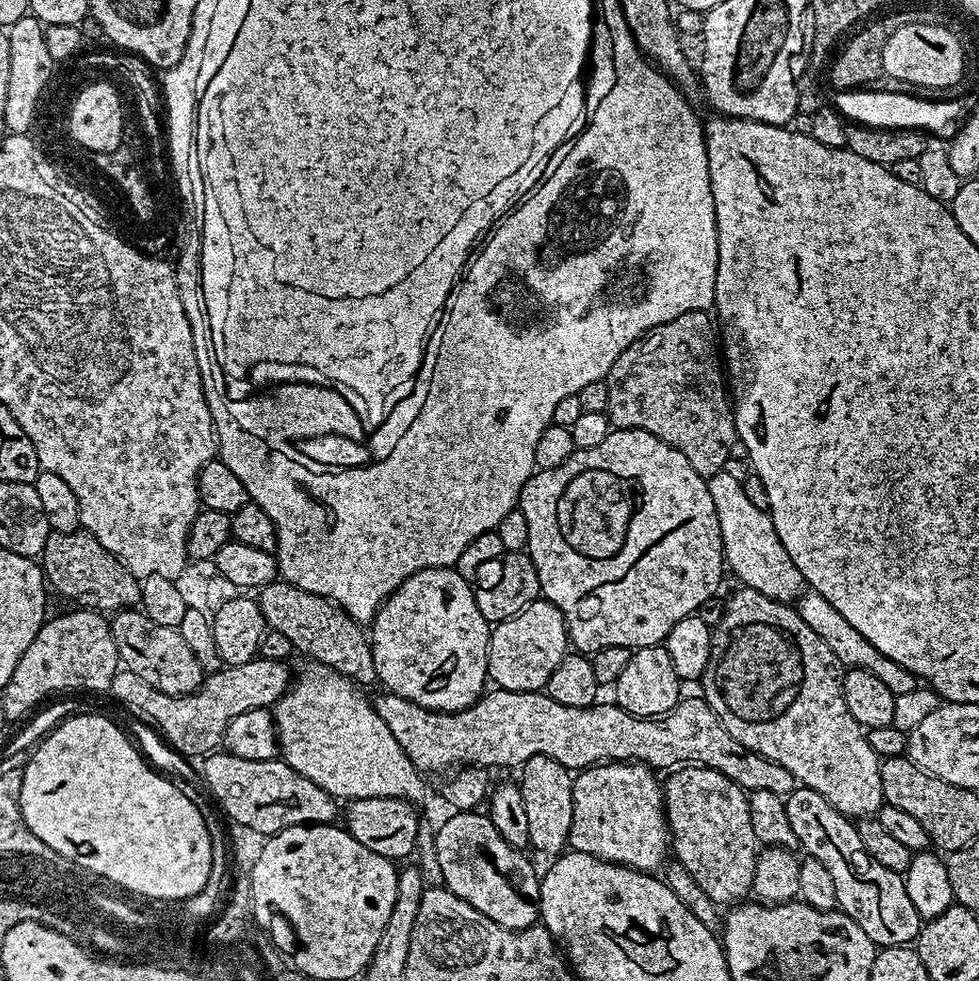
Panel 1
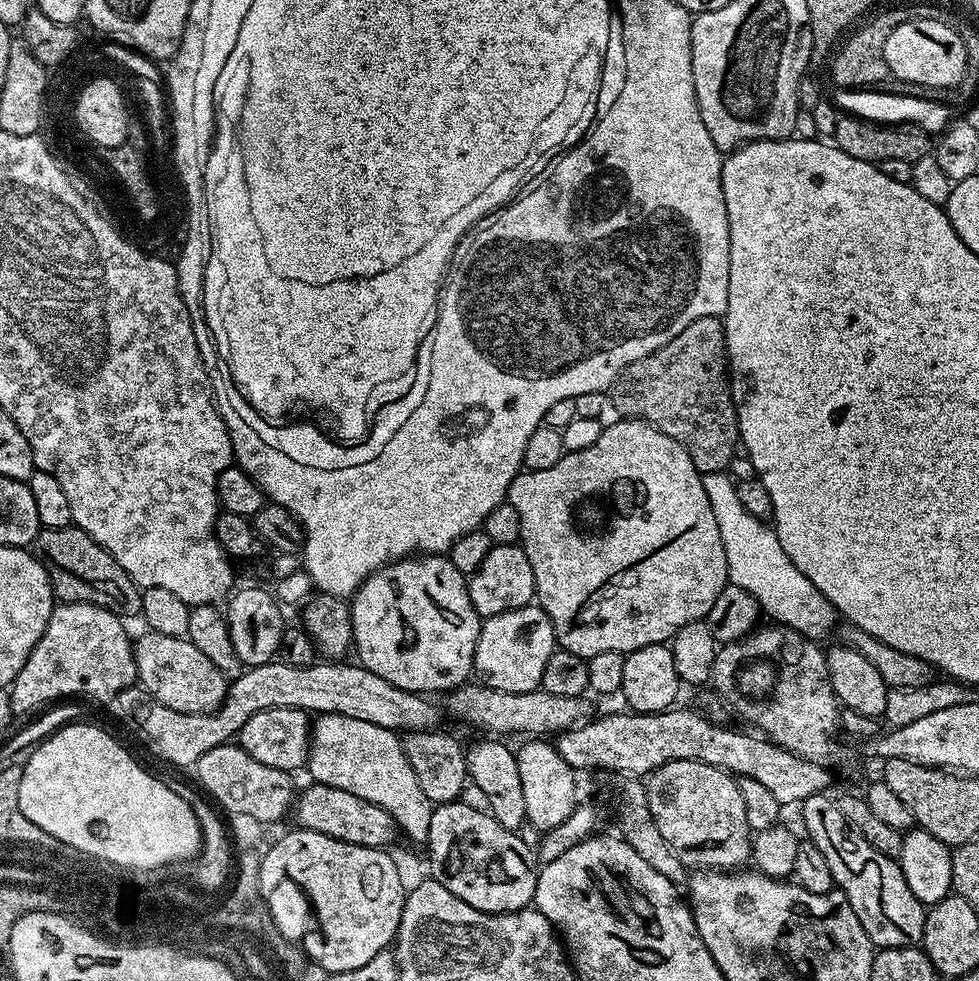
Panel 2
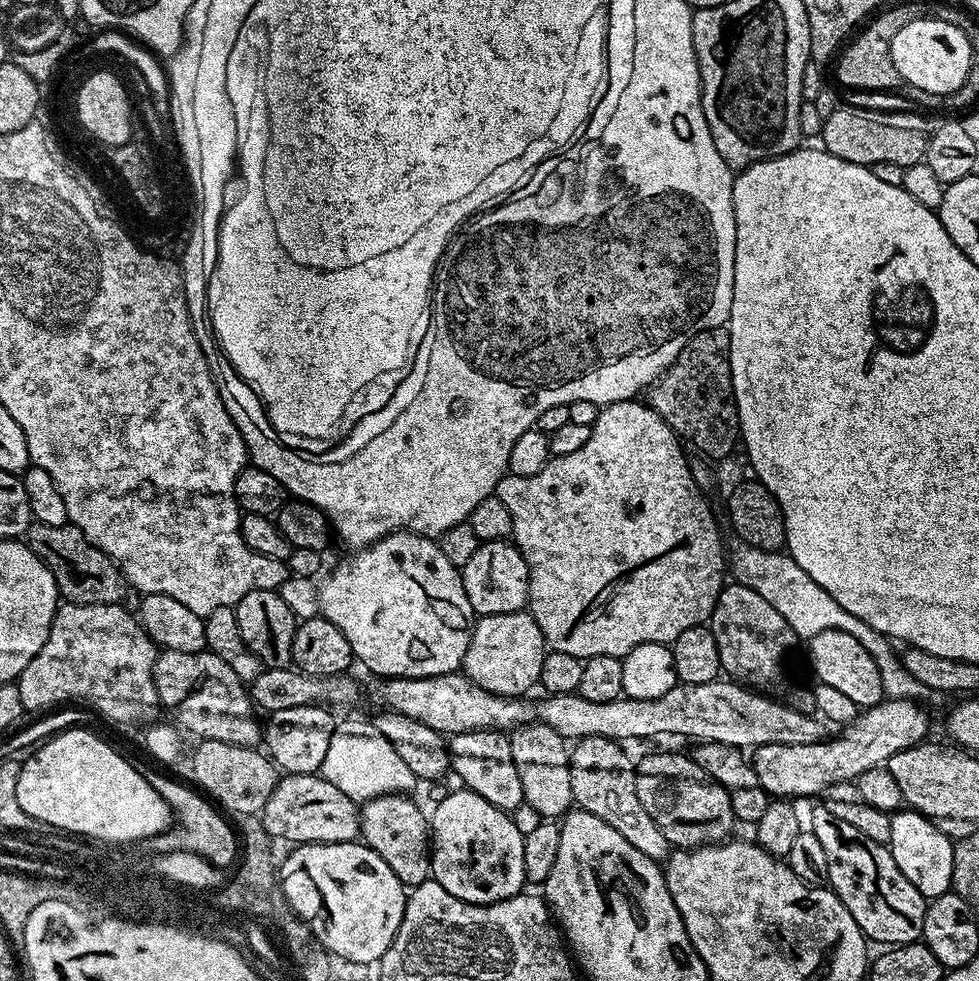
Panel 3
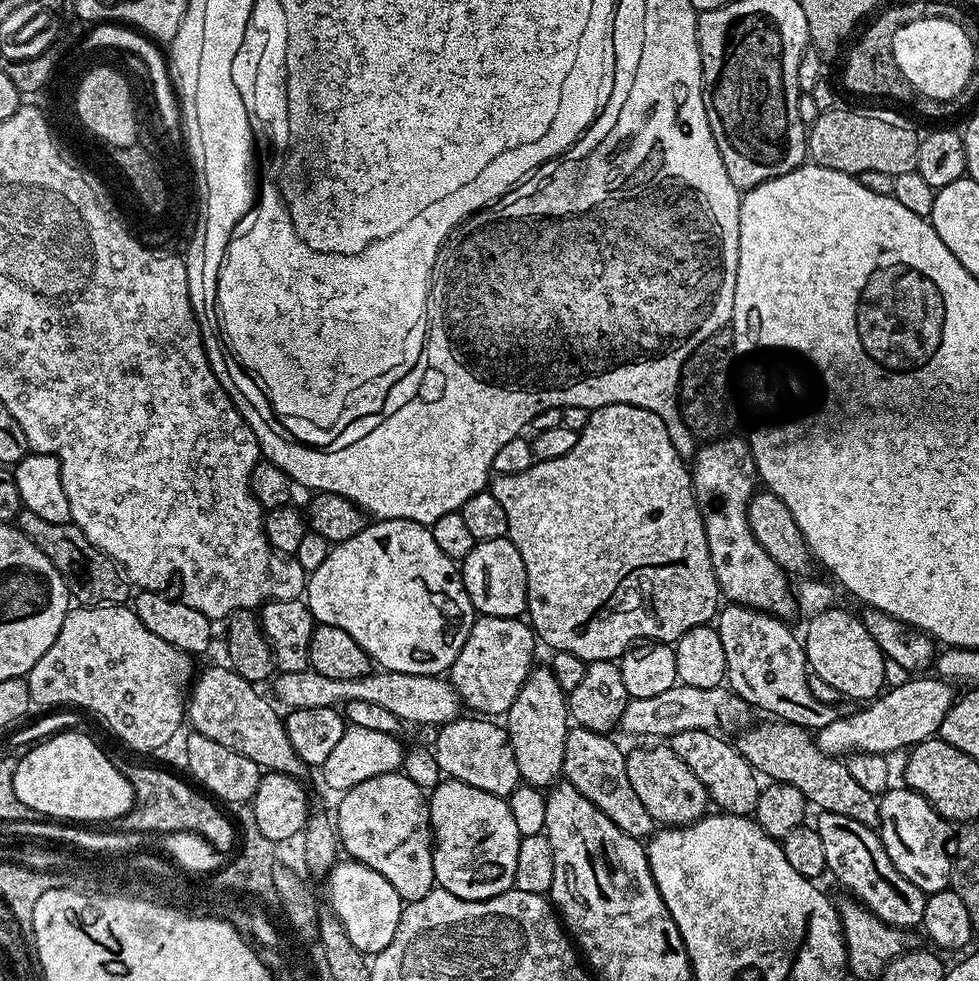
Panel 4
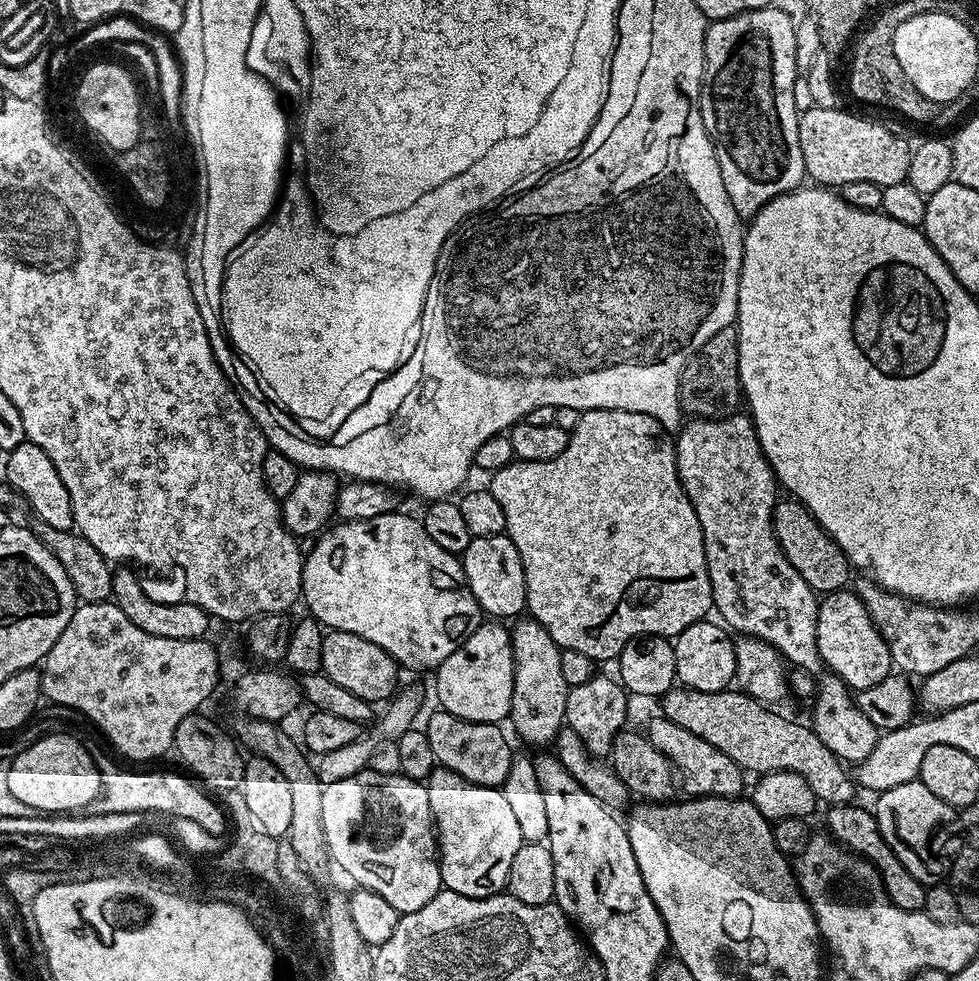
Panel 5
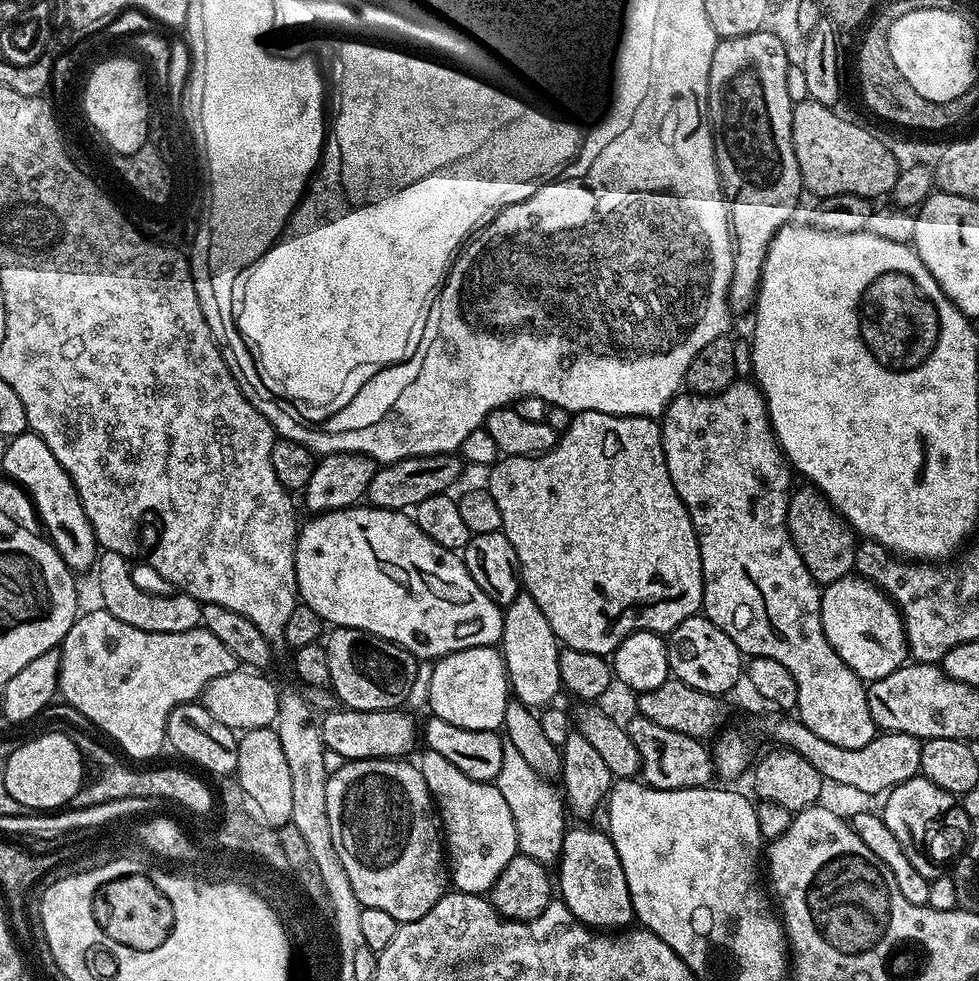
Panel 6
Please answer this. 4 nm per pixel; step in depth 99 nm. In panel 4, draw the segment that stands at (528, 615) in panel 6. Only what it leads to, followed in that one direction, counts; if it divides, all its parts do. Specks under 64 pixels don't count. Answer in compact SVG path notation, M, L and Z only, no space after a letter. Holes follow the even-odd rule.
M533 667L526 678L518 698L506 713L508 741L514 750L514 762L518 762L521 781L525 785L544 790L557 783L564 771L564 751L566 736L570 729L568 697L558 686L551 667Z

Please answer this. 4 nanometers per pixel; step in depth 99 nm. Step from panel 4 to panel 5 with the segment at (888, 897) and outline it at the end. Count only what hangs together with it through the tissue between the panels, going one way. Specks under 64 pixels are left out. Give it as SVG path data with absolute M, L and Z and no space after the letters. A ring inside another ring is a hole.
M853 802L851 804L831 805L827 809L829 828L827 831L836 843L844 845L849 852L855 855L863 856L879 870L884 889L888 891L889 898L895 904L911 912L921 911L924 907L925 885L918 883L910 874L910 870L906 870L906 866L902 866L902 862L898 862L894 850L890 850L886 838L882 838L875 815L869 809L867 812L866 809L859 808L858 804Z

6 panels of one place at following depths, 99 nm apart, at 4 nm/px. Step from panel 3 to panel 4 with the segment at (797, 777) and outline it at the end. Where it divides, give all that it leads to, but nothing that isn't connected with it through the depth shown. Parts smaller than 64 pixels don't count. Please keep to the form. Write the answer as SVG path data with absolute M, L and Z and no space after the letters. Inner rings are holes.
M920 674L902 686L889 687L875 700L854 710L849 717L840 717L815 733L815 741L827 756L843 757L853 752L889 754L899 748L911 749L914 744L933 739L939 733L946 714L954 703L953 685L932 674Z

